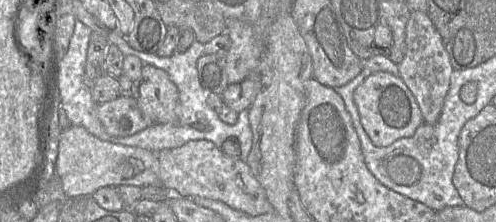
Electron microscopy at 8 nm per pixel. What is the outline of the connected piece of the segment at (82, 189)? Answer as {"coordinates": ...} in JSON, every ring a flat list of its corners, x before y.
{"coordinates":[[77,125,62,130,55,169,67,198,92,196,95,191,107,186,132,185,140,188,163,186,159,178,159,165,155,152,103,141,84,127]]}

